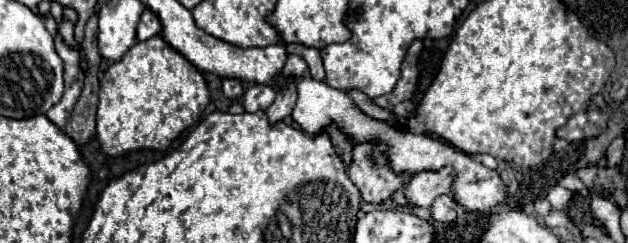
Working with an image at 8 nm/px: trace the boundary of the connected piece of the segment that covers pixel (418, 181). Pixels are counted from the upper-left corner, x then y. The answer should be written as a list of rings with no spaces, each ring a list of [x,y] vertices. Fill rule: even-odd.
[[[444,166],[440,170],[424,170],[418,172],[408,184],[406,184],[406,196],[412,204],[430,208],[432,202],[438,196],[444,196],[452,190],[454,184],[454,170],[450,166]]]

